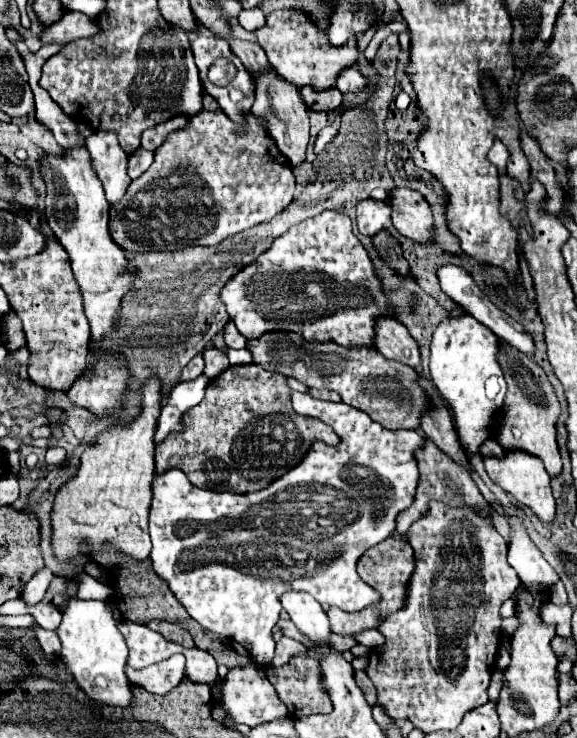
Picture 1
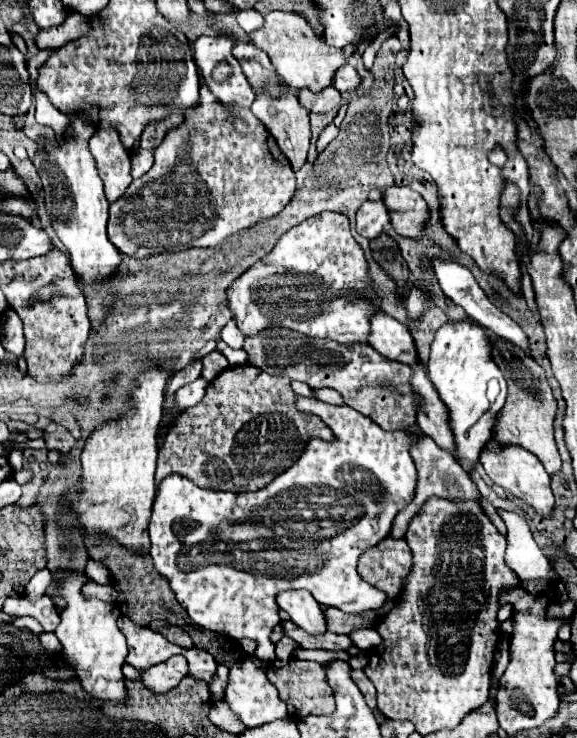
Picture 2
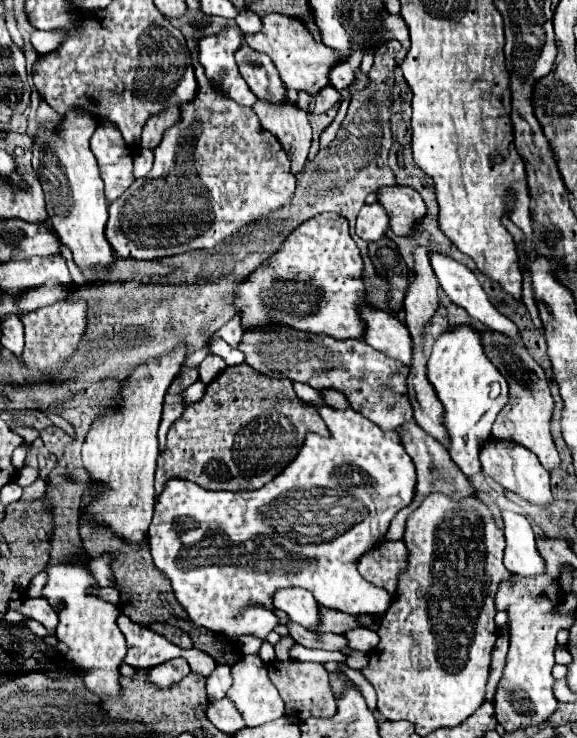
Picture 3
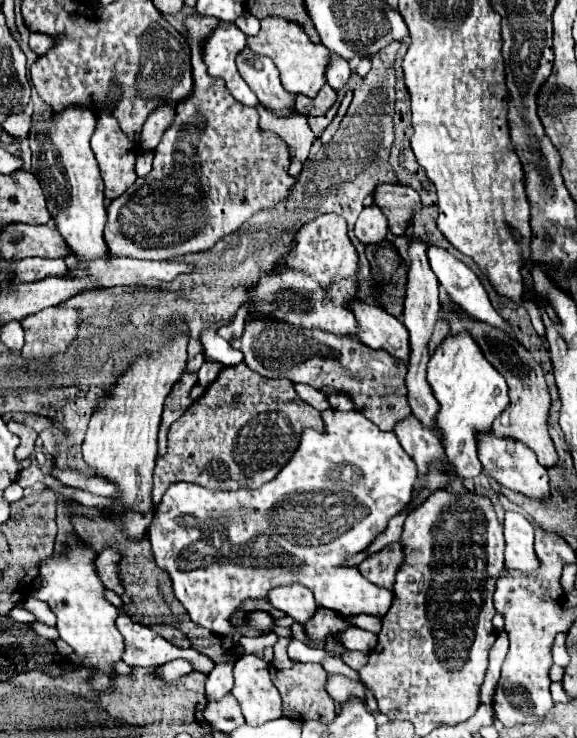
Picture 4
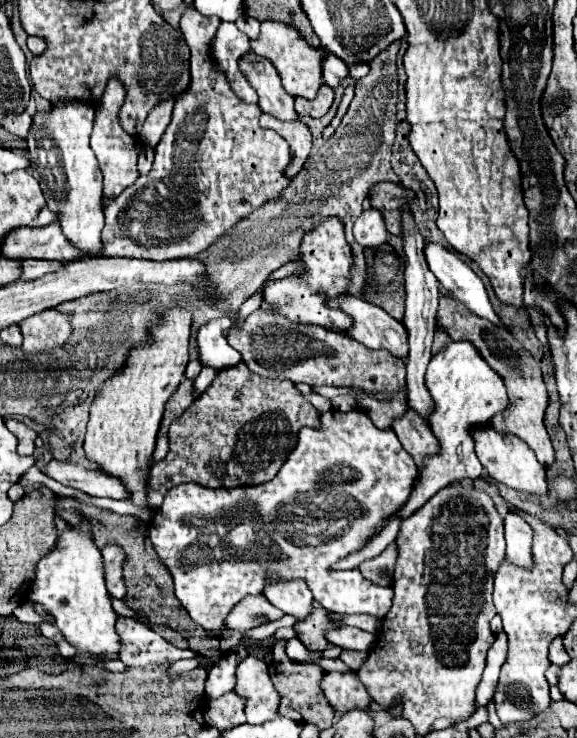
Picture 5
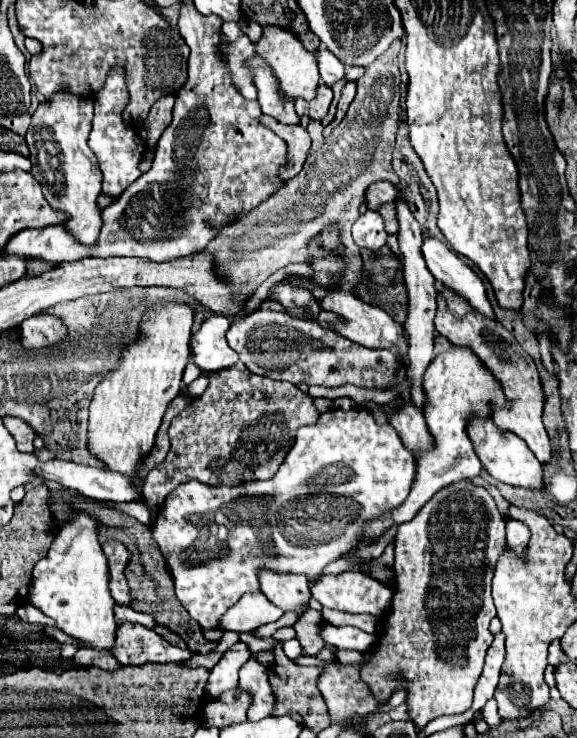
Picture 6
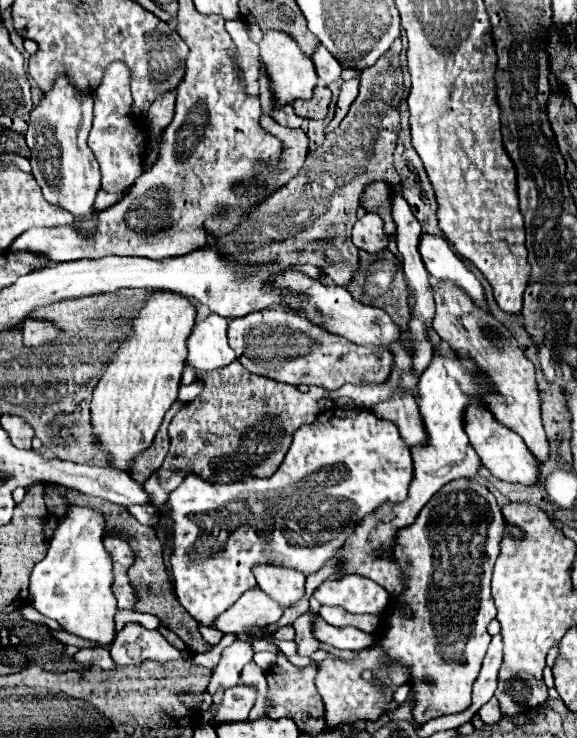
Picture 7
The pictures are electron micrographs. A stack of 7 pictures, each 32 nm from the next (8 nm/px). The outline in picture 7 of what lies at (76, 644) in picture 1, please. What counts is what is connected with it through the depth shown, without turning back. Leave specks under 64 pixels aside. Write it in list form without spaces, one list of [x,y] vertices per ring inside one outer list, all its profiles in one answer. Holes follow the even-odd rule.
[[[68,506],[64,520],[54,530],[46,558],[30,574],[30,602],[40,614],[54,618],[68,632],[110,646],[114,640],[116,598],[112,592],[112,558],[102,544],[104,528],[100,510]]]

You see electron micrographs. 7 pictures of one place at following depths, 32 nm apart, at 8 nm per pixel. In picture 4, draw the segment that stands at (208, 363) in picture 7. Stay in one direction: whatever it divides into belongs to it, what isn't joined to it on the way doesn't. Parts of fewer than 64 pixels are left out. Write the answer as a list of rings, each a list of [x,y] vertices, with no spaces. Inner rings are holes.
[[[220,320],[213,326],[208,326],[200,332],[200,344],[202,344],[202,354],[204,360],[212,360],[218,362],[222,366],[236,366],[242,362],[242,352],[238,352],[236,348],[232,348],[222,336],[218,334],[218,330],[229,324],[230,320]]]

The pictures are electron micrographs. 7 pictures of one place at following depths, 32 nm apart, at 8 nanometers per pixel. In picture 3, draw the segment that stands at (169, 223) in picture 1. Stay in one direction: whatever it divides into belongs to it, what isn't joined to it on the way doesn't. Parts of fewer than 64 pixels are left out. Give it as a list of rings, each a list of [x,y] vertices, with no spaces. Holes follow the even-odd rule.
[[[196,54],[192,58],[194,64],[194,72],[196,72],[196,82],[198,82],[198,90],[196,90],[196,100],[192,100],[192,104],[186,104],[180,108],[180,120],[168,128],[164,132],[162,142],[158,144],[158,148],[154,150],[154,168],[150,170],[150,174],[146,178],[138,178],[134,180],[134,184],[108,206],[108,224],[106,224],[106,238],[112,244],[112,250],[116,252],[116,256],[122,258],[136,258],[136,260],[158,260],[158,258],[166,258],[166,256],[176,256],[176,254],[184,254],[190,250],[210,250],[214,248],[220,240],[224,240],[226,236],[236,234],[244,224],[252,222],[256,216],[260,214],[268,214],[272,210],[278,210],[280,206],[284,206],[296,188],[296,178],[290,172],[290,160],[288,154],[284,152],[280,140],[276,140],[276,136],[272,136],[268,130],[264,130],[258,122],[258,116],[252,112],[252,108],[244,108],[240,104],[236,104],[234,100],[228,100],[228,96],[220,96],[220,92],[216,92],[216,84],[212,80],[206,78],[204,74],[204,66],[196,60]]]

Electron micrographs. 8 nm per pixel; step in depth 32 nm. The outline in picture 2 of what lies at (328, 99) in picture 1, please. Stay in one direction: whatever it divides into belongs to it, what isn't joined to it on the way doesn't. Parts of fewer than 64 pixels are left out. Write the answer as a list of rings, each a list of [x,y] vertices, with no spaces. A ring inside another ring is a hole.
[[[328,86],[318,94],[312,94],[310,90],[300,90],[298,100],[300,100],[300,106],[304,106],[308,112],[322,114],[340,104],[340,92],[334,86]]]

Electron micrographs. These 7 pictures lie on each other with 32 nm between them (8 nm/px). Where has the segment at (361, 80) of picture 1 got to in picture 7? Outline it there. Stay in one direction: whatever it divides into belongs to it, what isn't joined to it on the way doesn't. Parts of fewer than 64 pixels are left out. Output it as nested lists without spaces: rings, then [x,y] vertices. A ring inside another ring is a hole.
[[[322,44],[316,46],[316,50],[312,54],[312,60],[316,64],[316,74],[324,84],[330,84],[330,82],[340,78],[340,72],[342,72],[340,62],[336,58],[332,58],[332,54]]]

